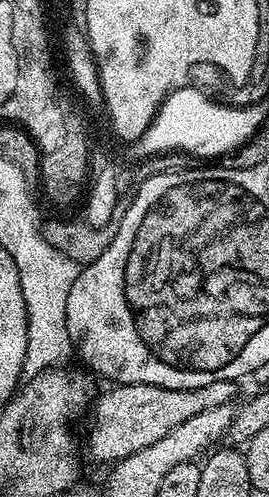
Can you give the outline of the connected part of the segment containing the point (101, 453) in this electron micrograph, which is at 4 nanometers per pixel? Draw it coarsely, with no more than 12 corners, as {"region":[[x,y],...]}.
{"region":[[114,384],[97,397],[90,456],[117,462],[231,403],[239,385]]}

